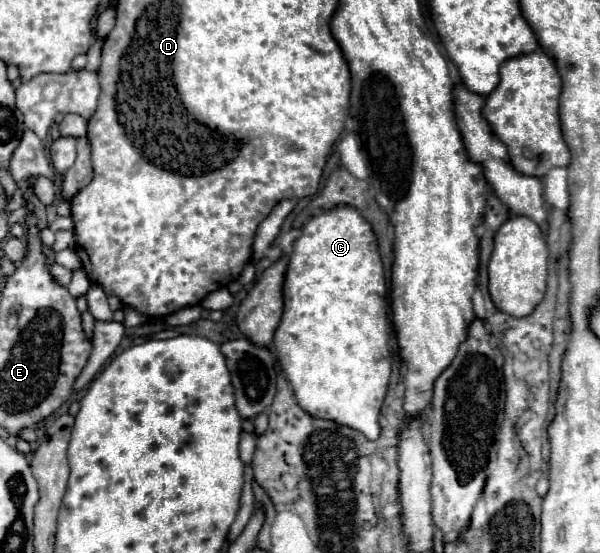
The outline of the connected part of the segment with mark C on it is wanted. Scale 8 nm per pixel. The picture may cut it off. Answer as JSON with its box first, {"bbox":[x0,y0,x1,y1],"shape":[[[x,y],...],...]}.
{"bbox":[274,207,390,441],"shape":[[[336,207],[326,213],[320,213],[312,217],[304,227],[302,235],[294,241],[294,249],[290,253],[290,263],[286,271],[286,281],[284,281],[284,315],[282,321],[274,333],[274,347],[276,347],[276,357],[294,389],[294,395],[298,399],[298,405],[306,411],[312,413],[312,417],[324,417],[328,421],[336,421],[338,425],[348,425],[350,429],[356,429],[364,433],[370,441],[378,439],[380,435],[380,407],[384,403],[384,395],[388,389],[390,381],[390,363],[384,363],[384,359],[390,359],[390,349],[388,349],[388,301],[386,301],[386,279],[384,279],[384,267],[380,261],[378,253],[378,243],[374,237],[374,231],[370,223],[354,209],[354,207]]]}

